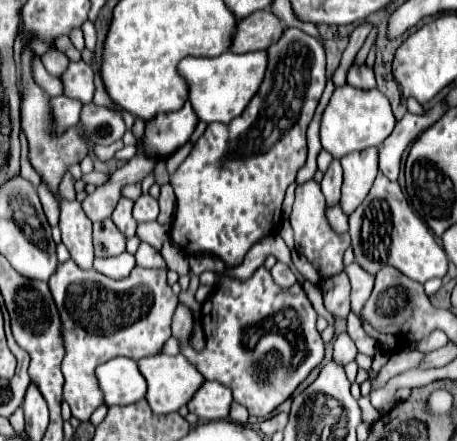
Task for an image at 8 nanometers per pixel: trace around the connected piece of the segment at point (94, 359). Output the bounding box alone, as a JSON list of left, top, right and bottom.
[49,261,177,421]

